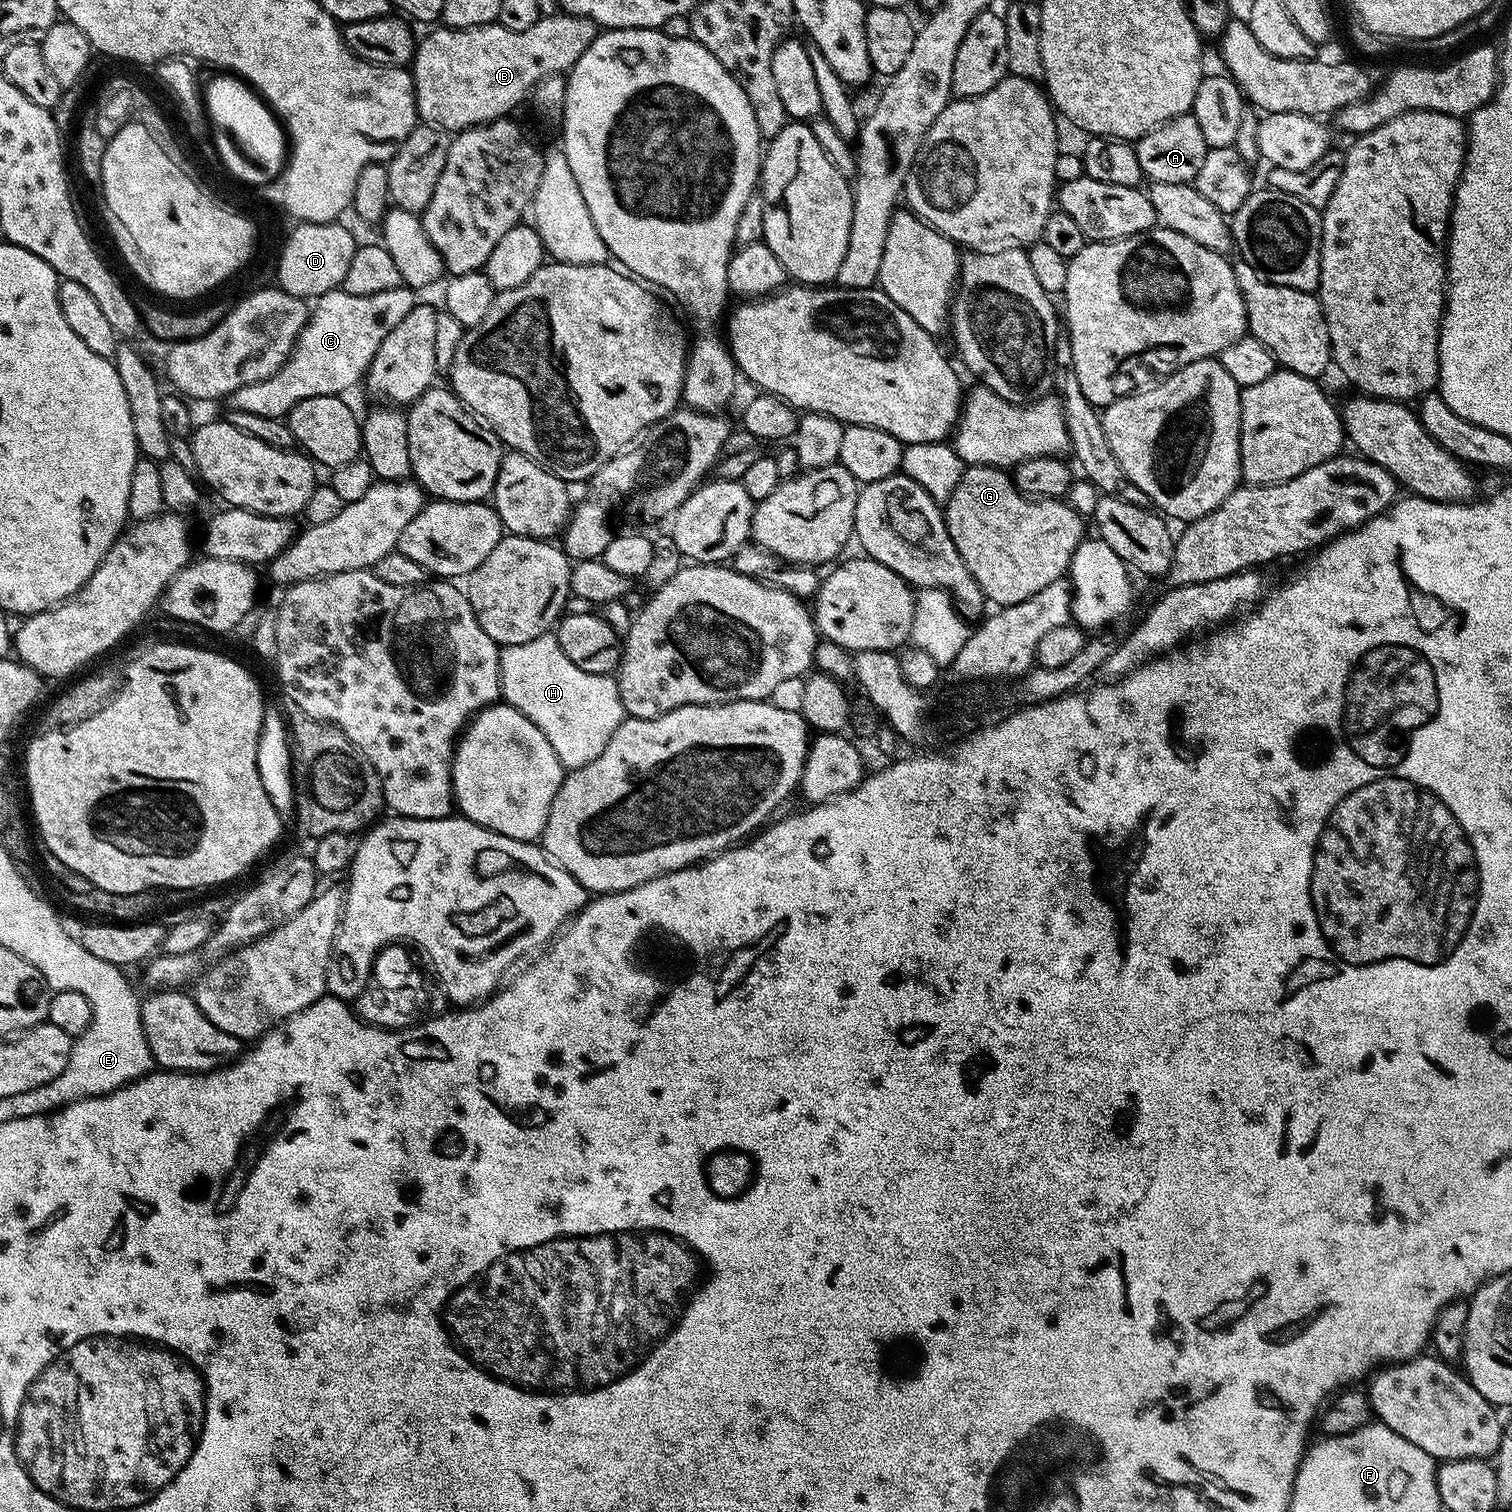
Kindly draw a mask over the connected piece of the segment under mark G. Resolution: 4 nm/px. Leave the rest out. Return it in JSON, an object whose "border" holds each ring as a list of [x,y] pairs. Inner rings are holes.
{"border":[[[989,464],[965,467],[943,514],[950,538],[954,546],[958,546],[958,554],[962,554],[962,562],[966,562],[966,570],[974,574],[974,582],[978,582],[985,601],[992,603],[993,600],[993,605],[996,606],[1021,604],[1026,602],[1026,598],[1038,594],[1038,590],[1050,586],[1050,582],[1065,579],[1072,567],[1074,550],[1078,550],[1078,546],[1086,538],[1085,517],[1077,514],[1067,499],[1041,500],[1026,496],[1017,490],[1011,475],[1005,469]]]}

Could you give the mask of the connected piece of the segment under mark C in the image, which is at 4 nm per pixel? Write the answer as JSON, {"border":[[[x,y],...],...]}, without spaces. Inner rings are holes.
{"border":[[[407,286],[382,290],[382,294],[359,296],[337,290],[317,296],[287,362],[270,378],[234,390],[226,397],[227,407],[233,412],[262,414],[262,418],[278,420],[287,417],[288,412],[294,410],[298,402],[306,402],[306,398],[347,393],[347,388],[367,377],[378,346],[382,346],[386,334],[416,308],[416,296],[417,293]]]}

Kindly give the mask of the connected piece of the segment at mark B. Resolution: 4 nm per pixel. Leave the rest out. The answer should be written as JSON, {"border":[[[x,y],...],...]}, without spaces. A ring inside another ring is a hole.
{"border":[[[561,14],[559,16],[541,16],[538,22],[534,22],[534,26],[528,27],[526,30],[506,30],[506,26],[502,26],[499,22],[495,24],[487,24],[481,28],[446,28],[436,26],[431,29],[432,32],[428,37],[421,39],[416,46],[416,55],[413,56],[410,65],[412,74],[412,85],[416,91],[416,114],[423,123],[430,125],[432,128],[443,128],[449,134],[455,134],[464,131],[466,128],[475,128],[478,124],[488,124],[491,120],[503,120],[512,111],[519,106],[523,100],[527,101],[532,95],[532,89],[536,87],[536,83],[547,76],[558,76],[567,73],[572,65],[578,62],[578,58],[582,58],[584,51],[596,40],[598,35],[598,26],[593,20],[587,20],[581,16],[569,16]]]}

